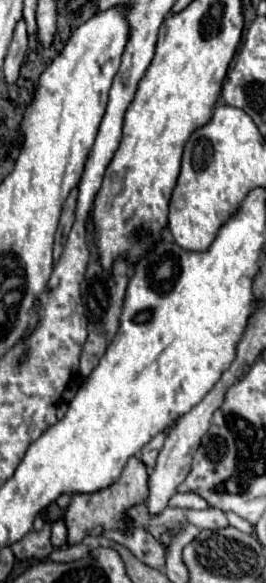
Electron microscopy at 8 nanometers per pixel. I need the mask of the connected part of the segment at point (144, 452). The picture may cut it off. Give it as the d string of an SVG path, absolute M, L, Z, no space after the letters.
M159 433L141 449L141 461L145 463L145 467L151 469L155 465L155 459L159 455L159 449L163 447L163 441L165 441L165 433Z

